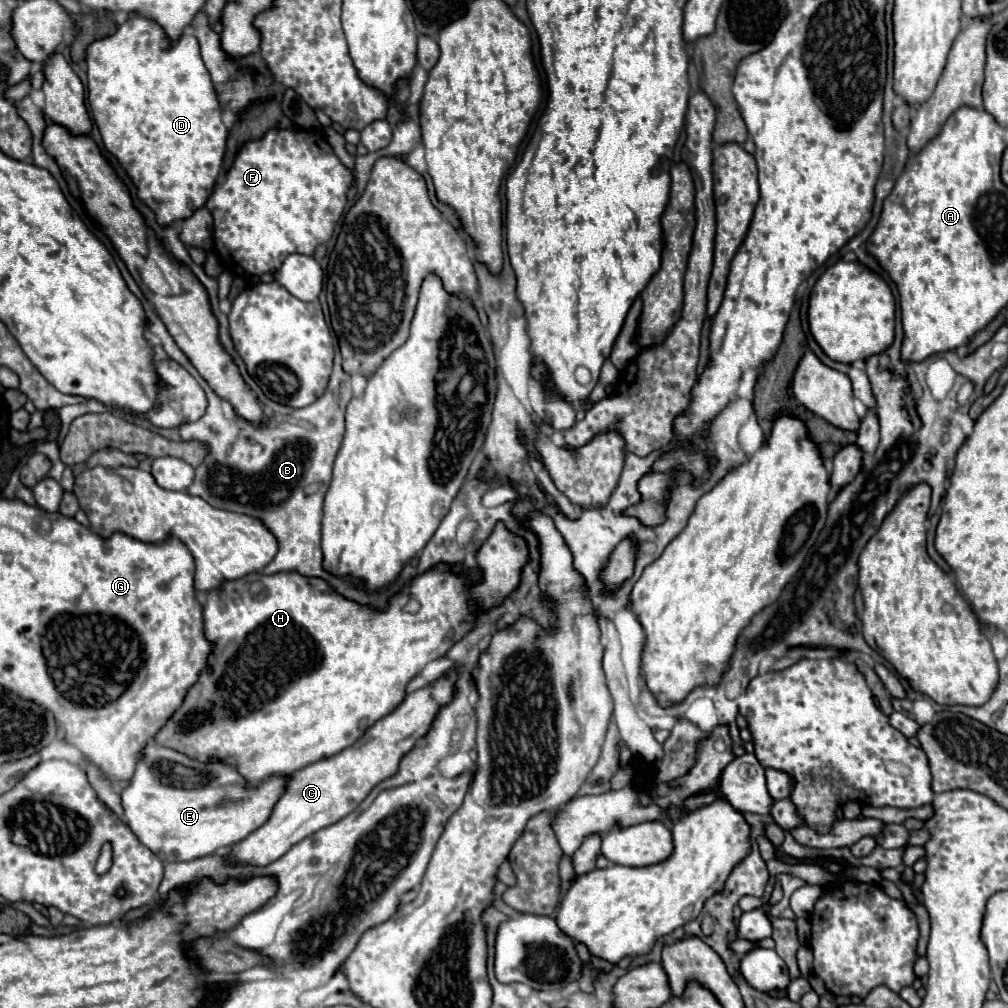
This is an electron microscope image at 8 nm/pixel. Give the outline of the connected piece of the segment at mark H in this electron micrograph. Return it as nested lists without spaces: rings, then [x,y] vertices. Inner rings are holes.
[[[496,526],[496,530],[490,534],[490,538],[484,542],[484,546],[478,550],[476,562],[482,568],[482,584],[468,586],[466,578],[448,578],[448,574],[444,574],[444,570],[428,570],[428,574],[414,578],[400,594],[396,594],[390,600],[390,608],[386,612],[374,612],[366,606],[354,604],[354,602],[346,600],[344,596],[336,594],[324,580],[304,578],[296,572],[280,572],[280,574],[272,574],[272,576],[264,576],[264,574],[254,572],[254,574],[248,574],[236,582],[224,582],[224,586],[220,590],[208,592],[206,606],[204,606],[204,636],[214,646],[214,650],[208,656],[208,666],[202,670],[198,682],[188,688],[182,706],[158,730],[158,734],[154,736],[154,742],[160,746],[166,746],[166,748],[172,748],[176,752],[182,752],[182,754],[186,754],[198,762],[220,760],[220,762],[232,766],[248,782],[250,788],[260,786],[266,778],[290,776],[292,772],[296,772],[296,770],[300,770],[312,762],[318,762],[318,760],[330,758],[332,754],[338,754],[340,750],[344,750],[344,746],[352,746],[352,742],[356,742],[356,738],[360,738],[360,734],[364,734],[364,730],[368,730],[368,726],[372,726],[372,722],[376,722],[376,718],[384,718],[384,714],[388,714],[388,710],[394,710],[400,704],[400,698],[406,696],[404,694],[406,684],[428,662],[442,658],[448,652],[448,646],[452,646],[452,642],[456,642],[456,638],[460,638],[460,634],[464,634],[464,630],[474,628],[474,616],[470,614],[470,608],[466,604],[468,598],[476,598],[484,608],[492,608],[492,606],[500,604],[502,598],[506,598],[514,588],[518,588],[520,570],[528,562],[528,548],[526,548],[526,542],[522,538],[508,534],[508,530],[504,530],[504,526]],[[408,600],[416,600],[420,604],[420,610],[418,612],[406,612],[404,606]]]

